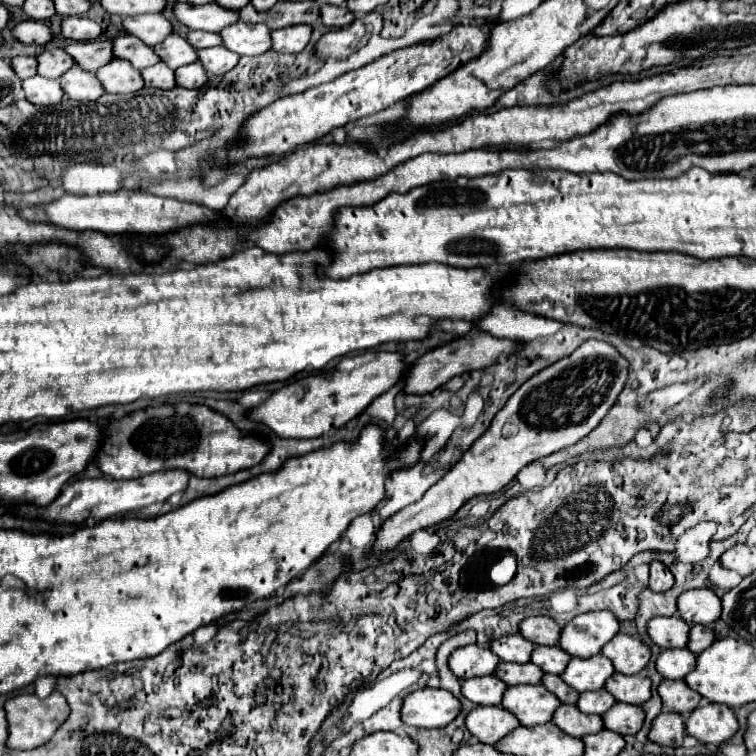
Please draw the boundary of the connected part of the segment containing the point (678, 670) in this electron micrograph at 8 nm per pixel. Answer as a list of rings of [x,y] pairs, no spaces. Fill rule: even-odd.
[[[669,648],[659,654],[655,664],[663,678],[679,680],[697,666],[697,654],[689,652],[689,648]]]

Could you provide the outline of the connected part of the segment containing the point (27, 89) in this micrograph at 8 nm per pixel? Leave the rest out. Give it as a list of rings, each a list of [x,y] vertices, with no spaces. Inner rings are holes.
[[[33,76],[23,82],[23,92],[29,102],[39,106],[53,106],[59,104],[65,96],[59,80],[49,80],[43,76]]]

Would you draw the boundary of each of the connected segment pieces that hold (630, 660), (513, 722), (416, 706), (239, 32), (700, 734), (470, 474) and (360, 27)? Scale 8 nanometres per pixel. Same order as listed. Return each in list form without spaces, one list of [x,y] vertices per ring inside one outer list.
[[[617,634],[609,644],[605,644],[601,654],[613,662],[615,672],[639,674],[651,658],[651,648],[635,636]]]
[[[477,706],[465,720],[467,730],[483,744],[497,744],[521,722],[503,706]]]
[[[423,688],[403,700],[401,718],[409,726],[445,728],[461,712],[461,702],[443,688]]]
[[[237,22],[231,28],[219,32],[223,46],[239,56],[259,56],[271,50],[271,30],[265,24]]]
[[[709,702],[691,712],[691,716],[685,720],[685,728],[687,734],[695,736],[699,742],[719,746],[733,738],[733,734],[739,730],[739,722],[733,708]]]
[[[587,340],[571,356],[561,358],[557,364],[545,368],[545,372],[533,376],[533,380],[527,380],[497,412],[489,430],[419,502],[409,504],[383,522],[377,532],[375,552],[391,550],[409,534],[451,518],[469,498],[501,490],[523,466],[579,442],[605,418],[625,380],[627,362],[611,344],[599,340]]]
[[[371,12],[365,18],[353,20],[353,24],[349,24],[345,28],[331,30],[317,42],[317,54],[323,58],[327,58],[327,56],[347,58],[349,54],[353,54],[355,50],[365,46],[369,42],[371,34],[381,30],[381,24],[383,24],[383,18],[377,12]]]

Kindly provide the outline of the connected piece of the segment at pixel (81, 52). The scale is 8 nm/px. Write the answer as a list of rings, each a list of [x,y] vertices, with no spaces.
[[[93,40],[93,42],[71,42],[65,48],[77,66],[89,72],[97,72],[101,66],[113,60],[113,42],[111,40]]]

